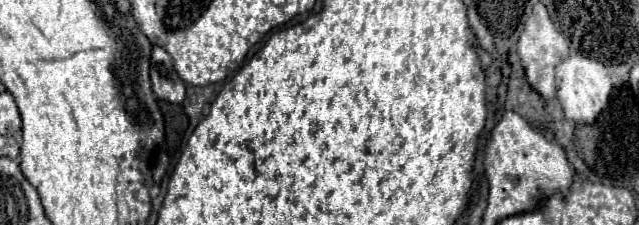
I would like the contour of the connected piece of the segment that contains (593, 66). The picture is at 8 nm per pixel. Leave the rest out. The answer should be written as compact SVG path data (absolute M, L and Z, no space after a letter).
M573 54L557 66L557 98L563 106L565 118L573 120L575 124L593 124L599 112L607 106L611 90L611 78L607 76L605 66L597 60L591 60L583 54Z

